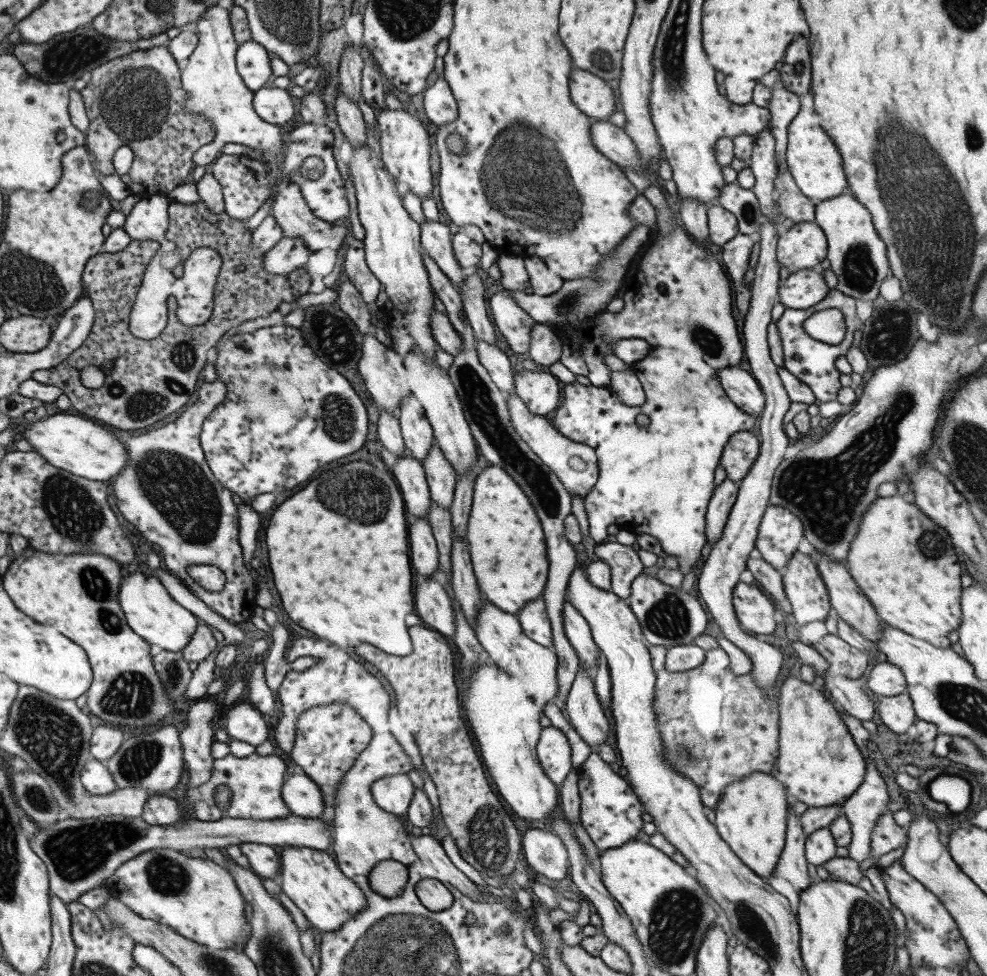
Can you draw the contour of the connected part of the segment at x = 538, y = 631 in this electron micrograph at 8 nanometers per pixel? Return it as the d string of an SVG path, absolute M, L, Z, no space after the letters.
M543 595L527 602L518 612L524 634L544 647L556 652L553 646L551 622L547 613L546 601Z

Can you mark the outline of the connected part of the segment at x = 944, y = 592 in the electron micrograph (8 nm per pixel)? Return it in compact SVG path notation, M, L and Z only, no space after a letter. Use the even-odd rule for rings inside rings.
M894 495L878 497L861 516L857 532L858 534L856 534L856 538L852 540L850 550L848 550L846 566L849 569L851 577L856 581L856 584L861 588L861 591L868 597L872 606L876 609L877 615L881 618L882 622L888 623L890 626L898 628L898 630L904 630L906 634L920 640L932 640L932 638L936 638L936 636L948 636L950 632L958 630L962 618L962 616L960 616L960 592L962 592L962 586L960 586L962 568L960 568L960 566L965 565L961 556L958 555L958 552L954 552L955 546L945 528L942 528L942 526L936 521L933 521L926 513L923 513L909 497Z

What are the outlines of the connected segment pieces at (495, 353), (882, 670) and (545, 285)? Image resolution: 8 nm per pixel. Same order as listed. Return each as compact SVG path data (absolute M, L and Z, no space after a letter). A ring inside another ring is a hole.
M477 342L480 364L488 371L496 386L506 394L515 394L515 372L508 356L499 347L487 342Z
M887 661L877 664L868 676L868 687L880 698L906 693L908 685L904 672Z
M527 256L522 258L525 269L529 274L530 288L535 295L545 297L554 294L565 281L556 273L552 272L546 263L537 256Z

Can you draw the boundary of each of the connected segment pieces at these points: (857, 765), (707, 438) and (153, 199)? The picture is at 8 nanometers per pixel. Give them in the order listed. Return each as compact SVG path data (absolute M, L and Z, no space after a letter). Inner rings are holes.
M788 678L786 682L784 682L784 686L777 691L778 696L778 711L780 711L779 718L779 755L777 758L778 764L778 772L784 776L782 778L782 782L786 786L787 793L794 798L795 801L800 801L809 807L825 807L828 805L840 805L846 804L848 798L852 798L854 794L858 792L858 788L860 788L860 784L864 784L863 780L866 774L866 763L862 753L859 751L859 748L856 746L854 742L853 736L850 735L846 724L842 722L842 718L840 718L840 712L844 712L844 714L848 714L846 710L842 710L838 704L834 704L834 701L826 700L825 696L826 692L824 692L824 687L821 690L816 690L814 686L803 682L801 679L796 678Z
M649 352L642 360L630 365L642 383L646 397L644 404L631 407L624 404L616 392L575 381L562 384L561 399L551 421L562 436L587 444L597 455L599 477L583 498L589 535L597 543L606 543L613 539L608 534L608 526L612 524L635 535L650 534L658 538L665 554L675 556L677 565L684 572L690 572L700 560L700 552L707 542L705 514L715 489L715 470L725 445L735 432L752 430L756 417L740 410L730 400L718 380L716 369L706 363L702 366L702 362L692 362L686 372L682 370L684 364L670 372L668 358L660 358L660 352ZM668 374L676 374L672 378L678 384L688 384L688 388L668 388Z
M164 194L150 196L148 198L143 198L134 206L134 209L127 212L127 217L124 221L123 230L130 236L131 240L146 240L162 242L168 232L169 223L169 208L170 201L166 198Z

